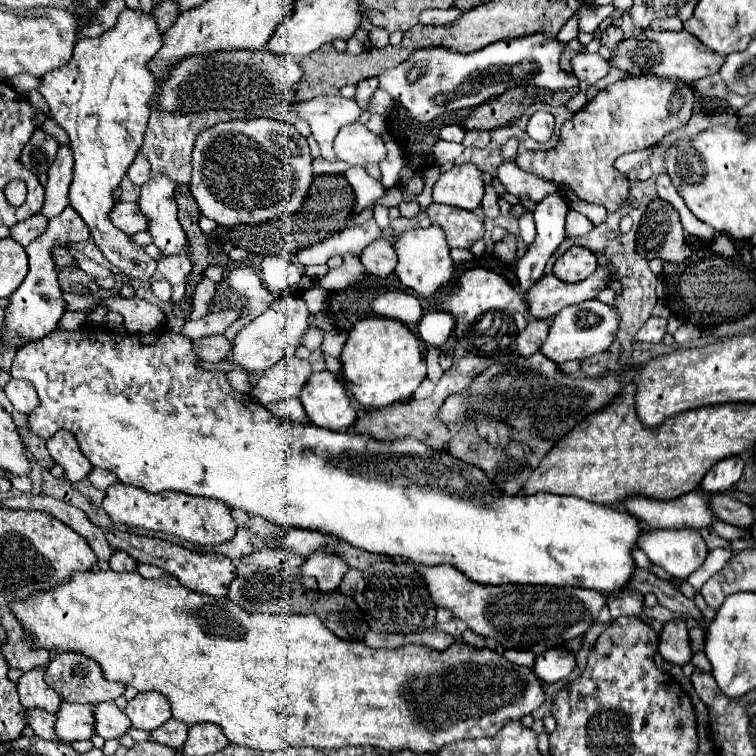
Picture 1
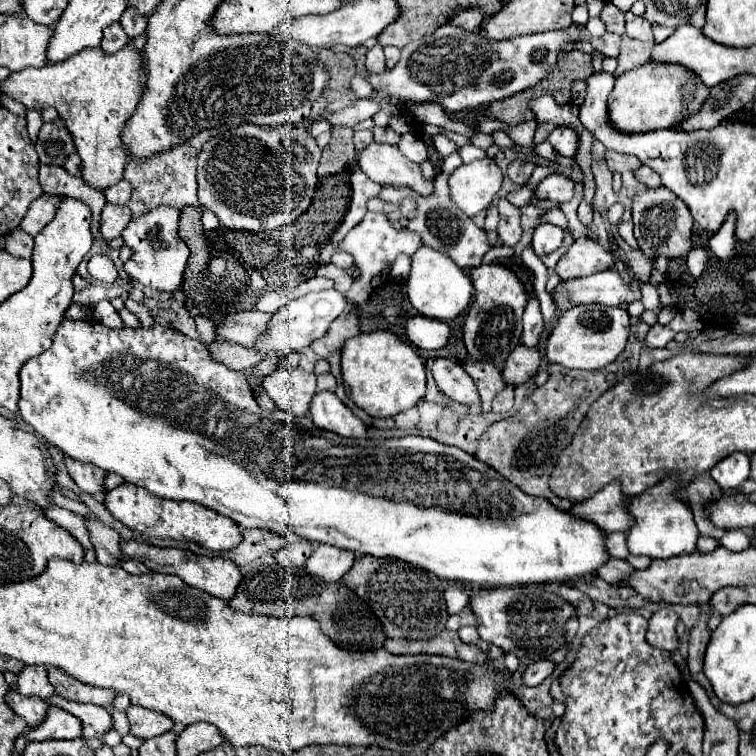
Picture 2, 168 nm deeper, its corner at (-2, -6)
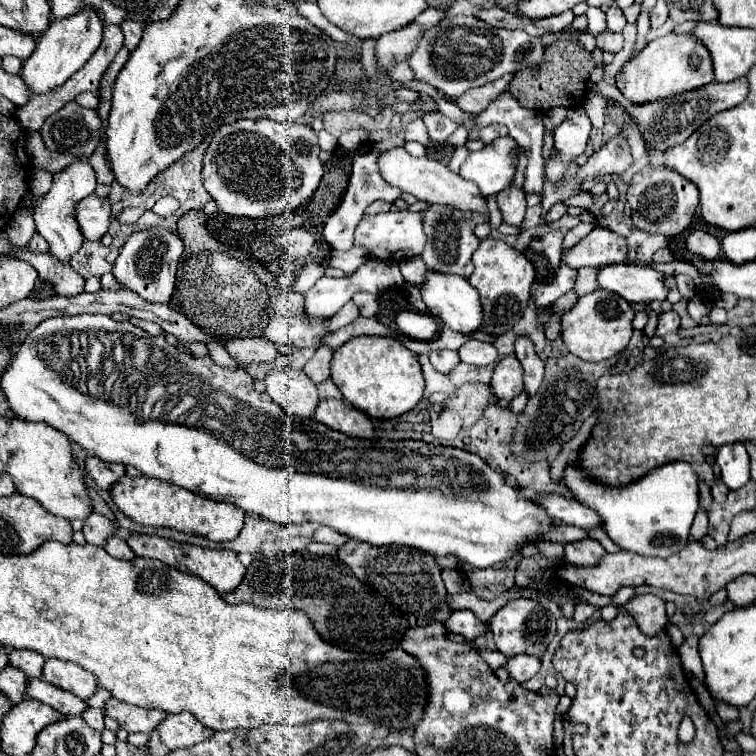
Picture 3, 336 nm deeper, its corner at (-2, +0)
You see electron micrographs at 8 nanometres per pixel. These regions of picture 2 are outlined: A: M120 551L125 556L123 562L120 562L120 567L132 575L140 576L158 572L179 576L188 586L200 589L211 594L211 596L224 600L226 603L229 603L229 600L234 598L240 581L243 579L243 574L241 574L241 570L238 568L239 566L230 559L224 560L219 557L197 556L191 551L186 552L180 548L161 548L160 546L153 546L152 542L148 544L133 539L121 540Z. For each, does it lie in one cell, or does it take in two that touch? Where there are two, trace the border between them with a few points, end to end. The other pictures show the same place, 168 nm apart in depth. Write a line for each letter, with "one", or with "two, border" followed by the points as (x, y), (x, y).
A: two, border (125, 559), (135, 559), (153, 571)

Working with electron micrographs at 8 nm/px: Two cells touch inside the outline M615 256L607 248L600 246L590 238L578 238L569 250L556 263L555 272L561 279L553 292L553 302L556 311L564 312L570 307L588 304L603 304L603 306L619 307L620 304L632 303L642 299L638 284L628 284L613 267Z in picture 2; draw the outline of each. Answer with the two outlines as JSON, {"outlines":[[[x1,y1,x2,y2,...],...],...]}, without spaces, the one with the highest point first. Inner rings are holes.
{"outlines":[[[578,238,556,263,555,272,561,281,583,278,612,268,615,256,590,238]],[[614,267,597,274,560,281,553,292,556,311,564,312,570,307,588,304,619,307,620,304,632,303,642,299,638,284,623,281]]]}

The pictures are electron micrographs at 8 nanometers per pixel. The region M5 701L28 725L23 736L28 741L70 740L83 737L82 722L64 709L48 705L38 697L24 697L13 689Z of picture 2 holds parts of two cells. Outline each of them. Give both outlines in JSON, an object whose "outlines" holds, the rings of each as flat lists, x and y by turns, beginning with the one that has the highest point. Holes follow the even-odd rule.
{"outlines":[[[13,689,6,695,5,701,8,707,12,708,17,716,23,718,28,725,28,729,34,729,40,726,45,720,45,712,49,705,38,697,24,697]],[[49,705,45,720,34,729,27,729,23,736,28,741,46,741,51,739,70,740,83,737,82,722,64,709]]]}

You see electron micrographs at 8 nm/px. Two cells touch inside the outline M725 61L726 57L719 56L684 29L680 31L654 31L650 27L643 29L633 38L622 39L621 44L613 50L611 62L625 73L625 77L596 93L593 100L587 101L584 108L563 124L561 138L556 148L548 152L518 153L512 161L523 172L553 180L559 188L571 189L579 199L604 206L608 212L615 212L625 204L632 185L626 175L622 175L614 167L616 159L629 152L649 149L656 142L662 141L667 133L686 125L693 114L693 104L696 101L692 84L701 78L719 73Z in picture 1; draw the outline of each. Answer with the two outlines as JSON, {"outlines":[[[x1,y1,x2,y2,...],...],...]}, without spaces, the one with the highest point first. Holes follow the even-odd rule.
{"outlines":[[[649,27,643,29,633,38,622,39,621,44,614,48,611,62,615,63,625,75,654,74,671,79,685,80,695,83,701,78,719,73,726,57,702,44,692,33,684,29,680,31,654,31]],[[654,74,625,75,621,80,613,82,606,89,596,93,593,100,587,101,584,108,572,115,572,119,563,124,561,138,556,148,546,151,526,151,512,161,523,172,536,174,546,180,553,180,559,188,571,189,579,199,604,206,606,211,615,212,627,200,631,183,614,167,619,156,636,150,649,149,671,131,676,131,687,124,693,114,695,90,685,80,665,78]]]}

